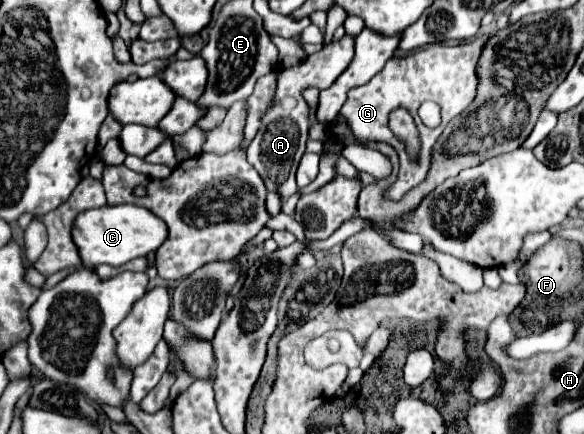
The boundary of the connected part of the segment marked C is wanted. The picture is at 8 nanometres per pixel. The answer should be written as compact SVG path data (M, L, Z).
M104 205L98 209L88 209L78 215L72 229L72 239L80 251L80 259L88 269L98 265L122 265L136 257L154 253L166 241L166 223L158 219L152 211L134 205Z

